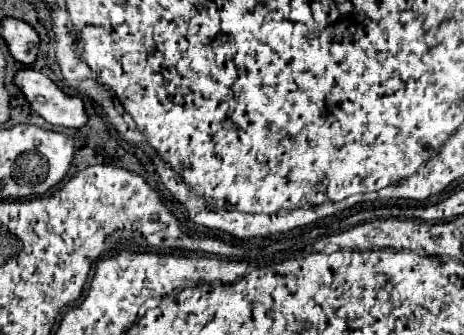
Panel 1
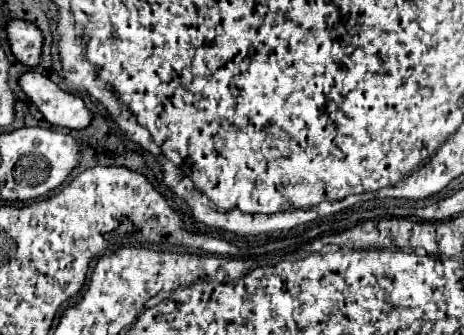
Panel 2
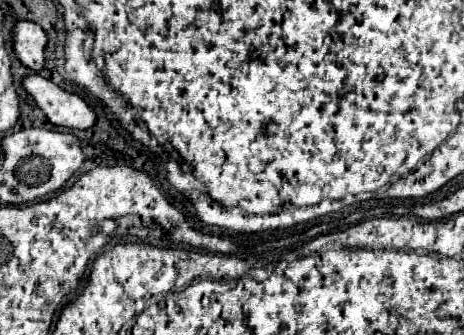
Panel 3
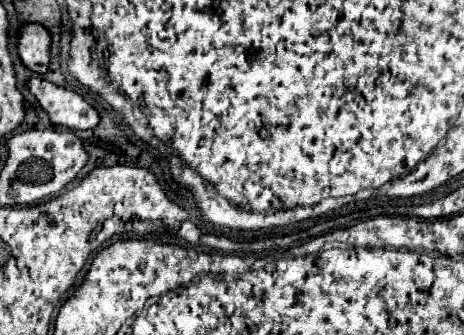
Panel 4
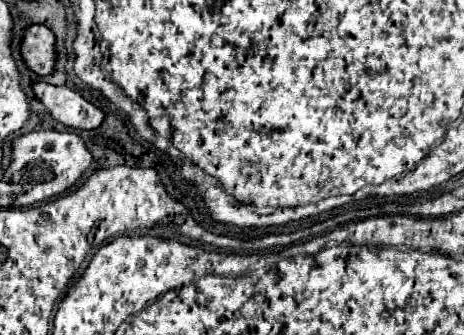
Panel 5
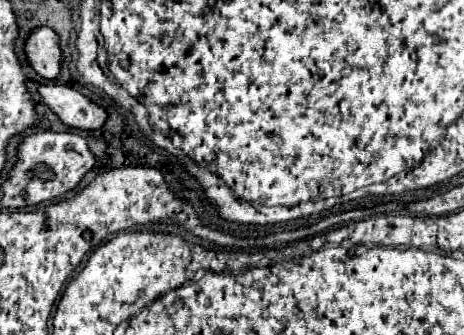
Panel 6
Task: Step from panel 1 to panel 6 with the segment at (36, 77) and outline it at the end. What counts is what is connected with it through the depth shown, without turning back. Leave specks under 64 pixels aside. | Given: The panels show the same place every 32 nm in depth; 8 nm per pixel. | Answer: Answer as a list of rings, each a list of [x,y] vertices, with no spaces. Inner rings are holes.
[[[50,84],[38,88],[46,106],[70,128],[98,130],[104,126],[108,114],[102,106],[88,100],[74,88],[62,84]]]

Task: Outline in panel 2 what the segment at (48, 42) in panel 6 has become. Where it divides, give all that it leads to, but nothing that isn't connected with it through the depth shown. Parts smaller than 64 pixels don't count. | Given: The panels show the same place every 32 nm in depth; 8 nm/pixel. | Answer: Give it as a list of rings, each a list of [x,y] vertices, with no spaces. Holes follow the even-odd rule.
[[[12,20],[8,24],[8,40],[14,56],[28,68],[36,68],[42,62],[44,34],[40,28],[26,20]]]

